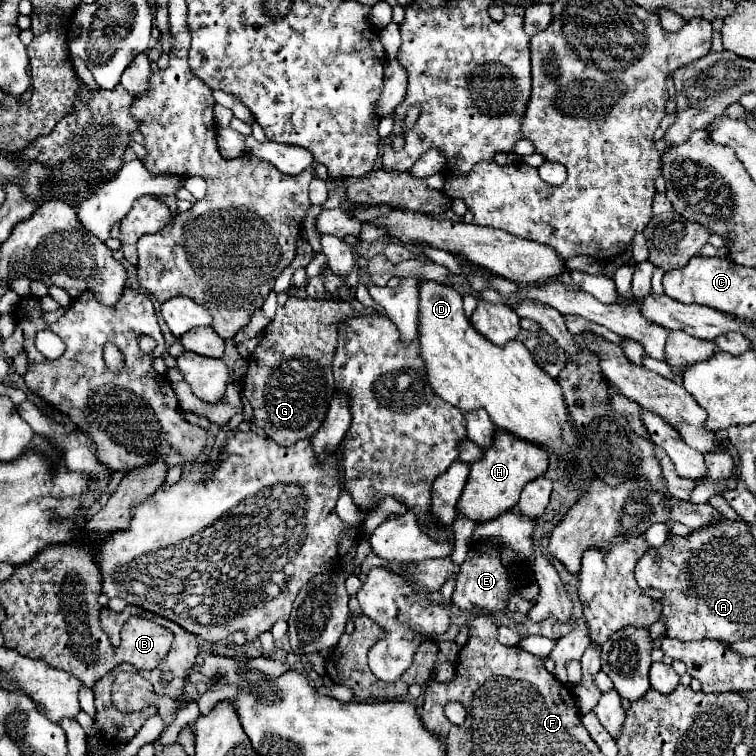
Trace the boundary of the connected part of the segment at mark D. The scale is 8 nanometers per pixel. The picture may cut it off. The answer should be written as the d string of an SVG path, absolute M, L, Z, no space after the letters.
M424 281L420 287L420 319L418 319L418 341L422 345L422 359L426 361L428 369L428 379L436 395L440 395L446 403L458 407L462 413L476 411L476 409L486 409L492 423L516 435L522 441L530 441L534 445L540 445L544 449L552 449L556 457L570 461L574 447L578 445L574 425L568 415L568 407L562 395L562 387L556 379L546 375L524 343L512 341L506 347L496 347L488 339L484 339L480 333L474 331L470 321L466 319L462 311L462 297L452 289L436 281Z

